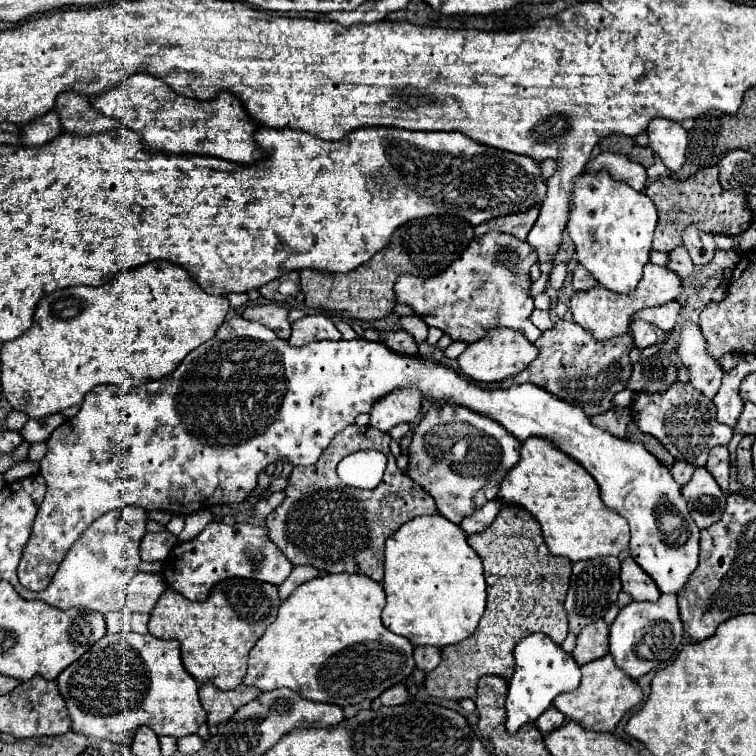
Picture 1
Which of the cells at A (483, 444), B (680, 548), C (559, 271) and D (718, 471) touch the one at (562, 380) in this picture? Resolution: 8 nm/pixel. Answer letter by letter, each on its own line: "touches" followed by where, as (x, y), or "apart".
A: apart
B: touches (537, 386)
C: apart
D: apart

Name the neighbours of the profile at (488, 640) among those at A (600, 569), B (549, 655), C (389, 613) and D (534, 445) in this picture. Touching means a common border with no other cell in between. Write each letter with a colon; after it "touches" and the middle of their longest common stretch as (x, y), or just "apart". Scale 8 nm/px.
A: touches (565, 597)
B: touches (524, 638)
C: touches (486, 593)
D: touches (540, 529)

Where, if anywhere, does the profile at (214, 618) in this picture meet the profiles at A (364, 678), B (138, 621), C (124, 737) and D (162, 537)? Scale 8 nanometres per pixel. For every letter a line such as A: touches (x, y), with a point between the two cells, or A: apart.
A: touches (257, 640)
B: touches (147, 623)
C: touches (180, 654)
D: apart

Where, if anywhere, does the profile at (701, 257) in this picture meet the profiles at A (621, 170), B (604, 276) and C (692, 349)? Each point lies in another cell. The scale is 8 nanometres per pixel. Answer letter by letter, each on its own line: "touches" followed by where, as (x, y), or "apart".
A: apart
B: apart
C: apart

